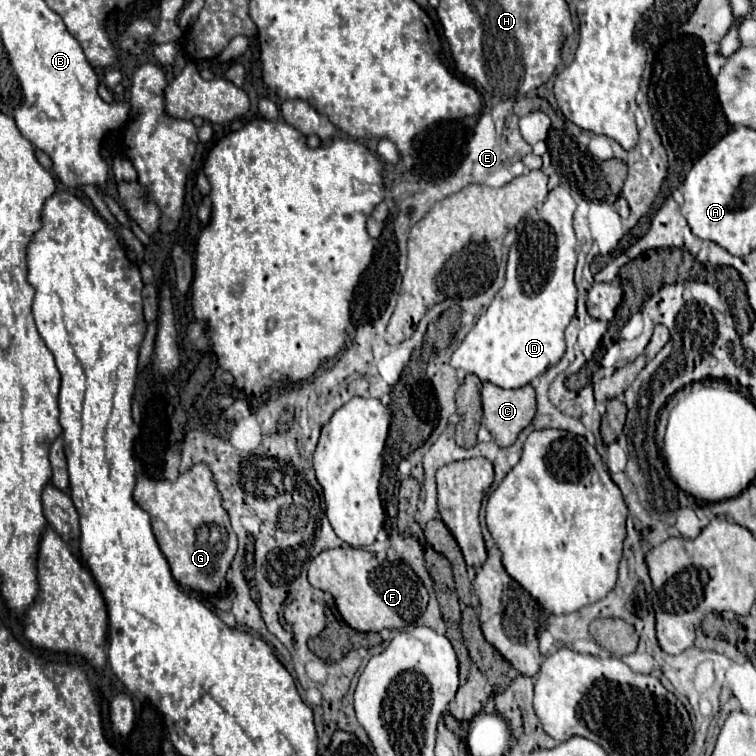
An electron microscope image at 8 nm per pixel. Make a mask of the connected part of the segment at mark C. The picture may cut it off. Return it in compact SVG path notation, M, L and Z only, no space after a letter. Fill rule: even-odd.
M484 382L482 406L484 424L492 432L498 446L510 446L534 418L534 388L528 384L516 390L504 390L492 382Z

